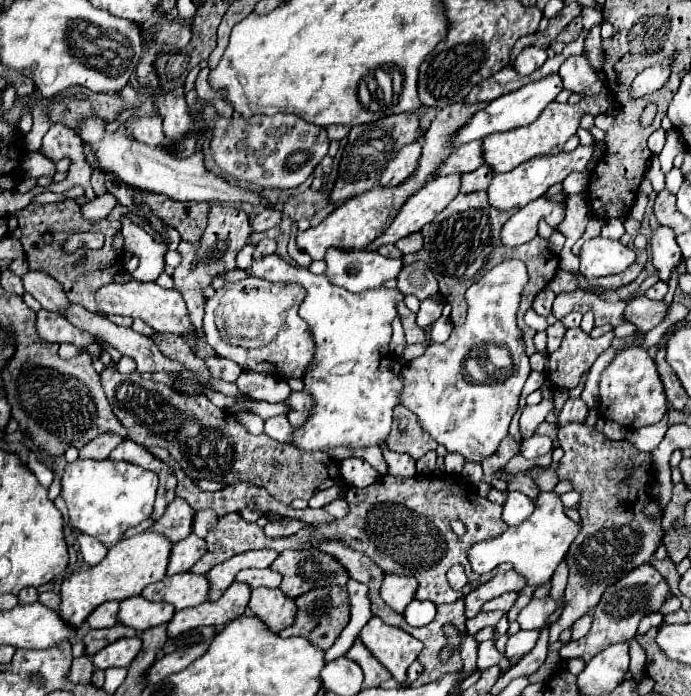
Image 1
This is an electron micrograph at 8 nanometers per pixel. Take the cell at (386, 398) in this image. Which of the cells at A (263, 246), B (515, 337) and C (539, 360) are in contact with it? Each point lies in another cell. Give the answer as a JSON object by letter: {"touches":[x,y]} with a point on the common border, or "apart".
{"A":{"touches":[263,256]},"B":{"touches":[402,386]},"C":"apart"}

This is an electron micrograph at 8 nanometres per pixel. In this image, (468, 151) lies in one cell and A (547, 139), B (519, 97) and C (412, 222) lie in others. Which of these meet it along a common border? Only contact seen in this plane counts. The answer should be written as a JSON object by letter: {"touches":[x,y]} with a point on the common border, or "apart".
{"A":{"touches":[482,151]},"B":{"touches":[467,142]},"C":{"touches":[449,174]}}

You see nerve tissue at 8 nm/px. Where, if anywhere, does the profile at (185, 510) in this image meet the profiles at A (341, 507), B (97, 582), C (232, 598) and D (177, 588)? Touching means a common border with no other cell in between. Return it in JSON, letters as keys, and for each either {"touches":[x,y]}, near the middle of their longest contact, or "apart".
{"A":"apart","B":{"touches":[162,533]},"C":"apart","D":"apart"}

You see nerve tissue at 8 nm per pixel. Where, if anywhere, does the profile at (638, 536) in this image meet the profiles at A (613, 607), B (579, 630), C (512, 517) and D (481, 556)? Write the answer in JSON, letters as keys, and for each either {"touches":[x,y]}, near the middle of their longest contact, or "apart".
{"A":{"touches":[617,581]},"B":{"touches":[578,619]},"C":"apart","D":{"touches":[573,540]}}

